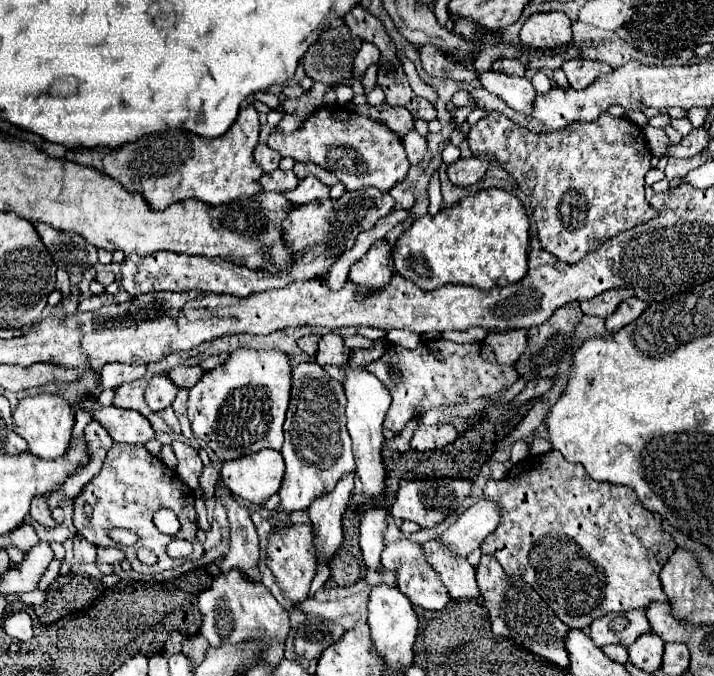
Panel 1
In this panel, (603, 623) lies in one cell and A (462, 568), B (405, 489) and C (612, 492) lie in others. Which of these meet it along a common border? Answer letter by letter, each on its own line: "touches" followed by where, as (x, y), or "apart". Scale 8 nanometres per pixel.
A: apart
B: apart
C: touches (616, 612)

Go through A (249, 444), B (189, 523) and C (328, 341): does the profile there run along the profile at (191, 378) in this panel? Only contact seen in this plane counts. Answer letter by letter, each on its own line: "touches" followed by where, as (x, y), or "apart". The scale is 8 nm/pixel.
A: touches (197, 381)
B: apart
C: apart

